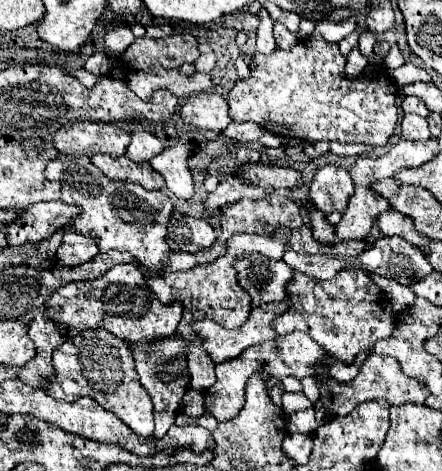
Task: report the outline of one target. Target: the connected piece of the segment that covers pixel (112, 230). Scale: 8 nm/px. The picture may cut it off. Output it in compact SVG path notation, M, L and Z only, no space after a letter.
M84 156L84 164L76 164L76 170L62 182L62 202L82 208L82 214L74 220L72 228L96 240L100 252L130 252L136 262L160 276L172 250L166 244L166 224L170 220L170 198L160 190L144 190L140 184L116 182L104 176L90 158Z

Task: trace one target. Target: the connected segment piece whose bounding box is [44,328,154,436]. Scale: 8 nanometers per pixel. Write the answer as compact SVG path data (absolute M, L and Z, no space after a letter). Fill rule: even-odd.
M94 328L84 330L72 338L68 338L56 352L54 352L54 380L44 386L48 396L74 402L82 396L90 396L96 400L104 410L116 414L128 428L132 428L140 436L152 436L154 432L154 408L148 392L140 384L138 372L134 370L134 358L128 348L128 342L112 336L106 330ZM116 362L120 362L120 372L124 372L122 382L118 384Z

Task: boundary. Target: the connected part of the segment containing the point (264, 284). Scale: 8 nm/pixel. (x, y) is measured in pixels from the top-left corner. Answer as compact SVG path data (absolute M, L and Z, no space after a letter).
M260 254L236 260L238 282L252 296L252 306L286 298L286 286L292 280L292 268L282 260L270 260Z

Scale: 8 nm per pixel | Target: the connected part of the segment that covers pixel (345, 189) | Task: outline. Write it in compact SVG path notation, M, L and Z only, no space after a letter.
M332 164L320 168L310 184L310 200L324 214L330 214L334 210L344 212L352 192L354 184L350 174L344 168Z

